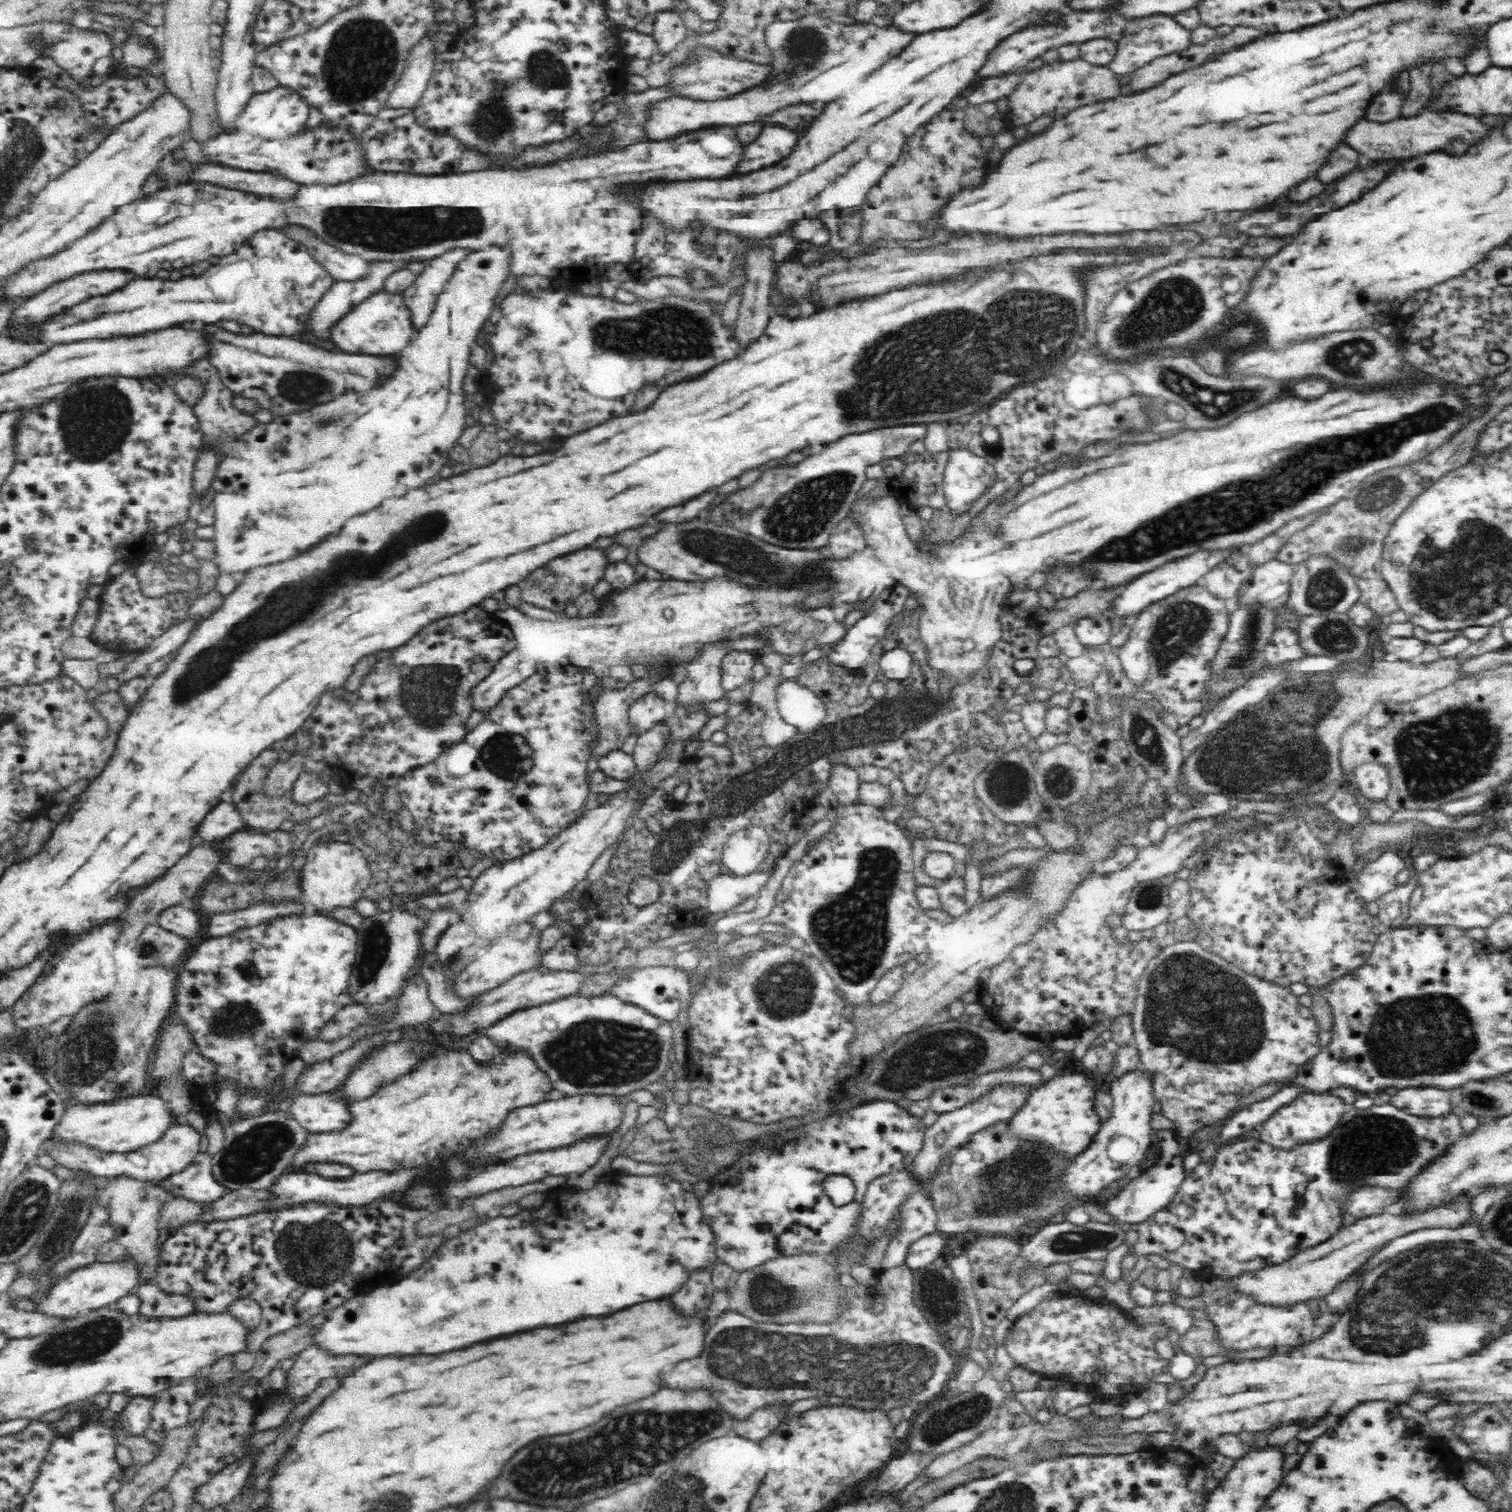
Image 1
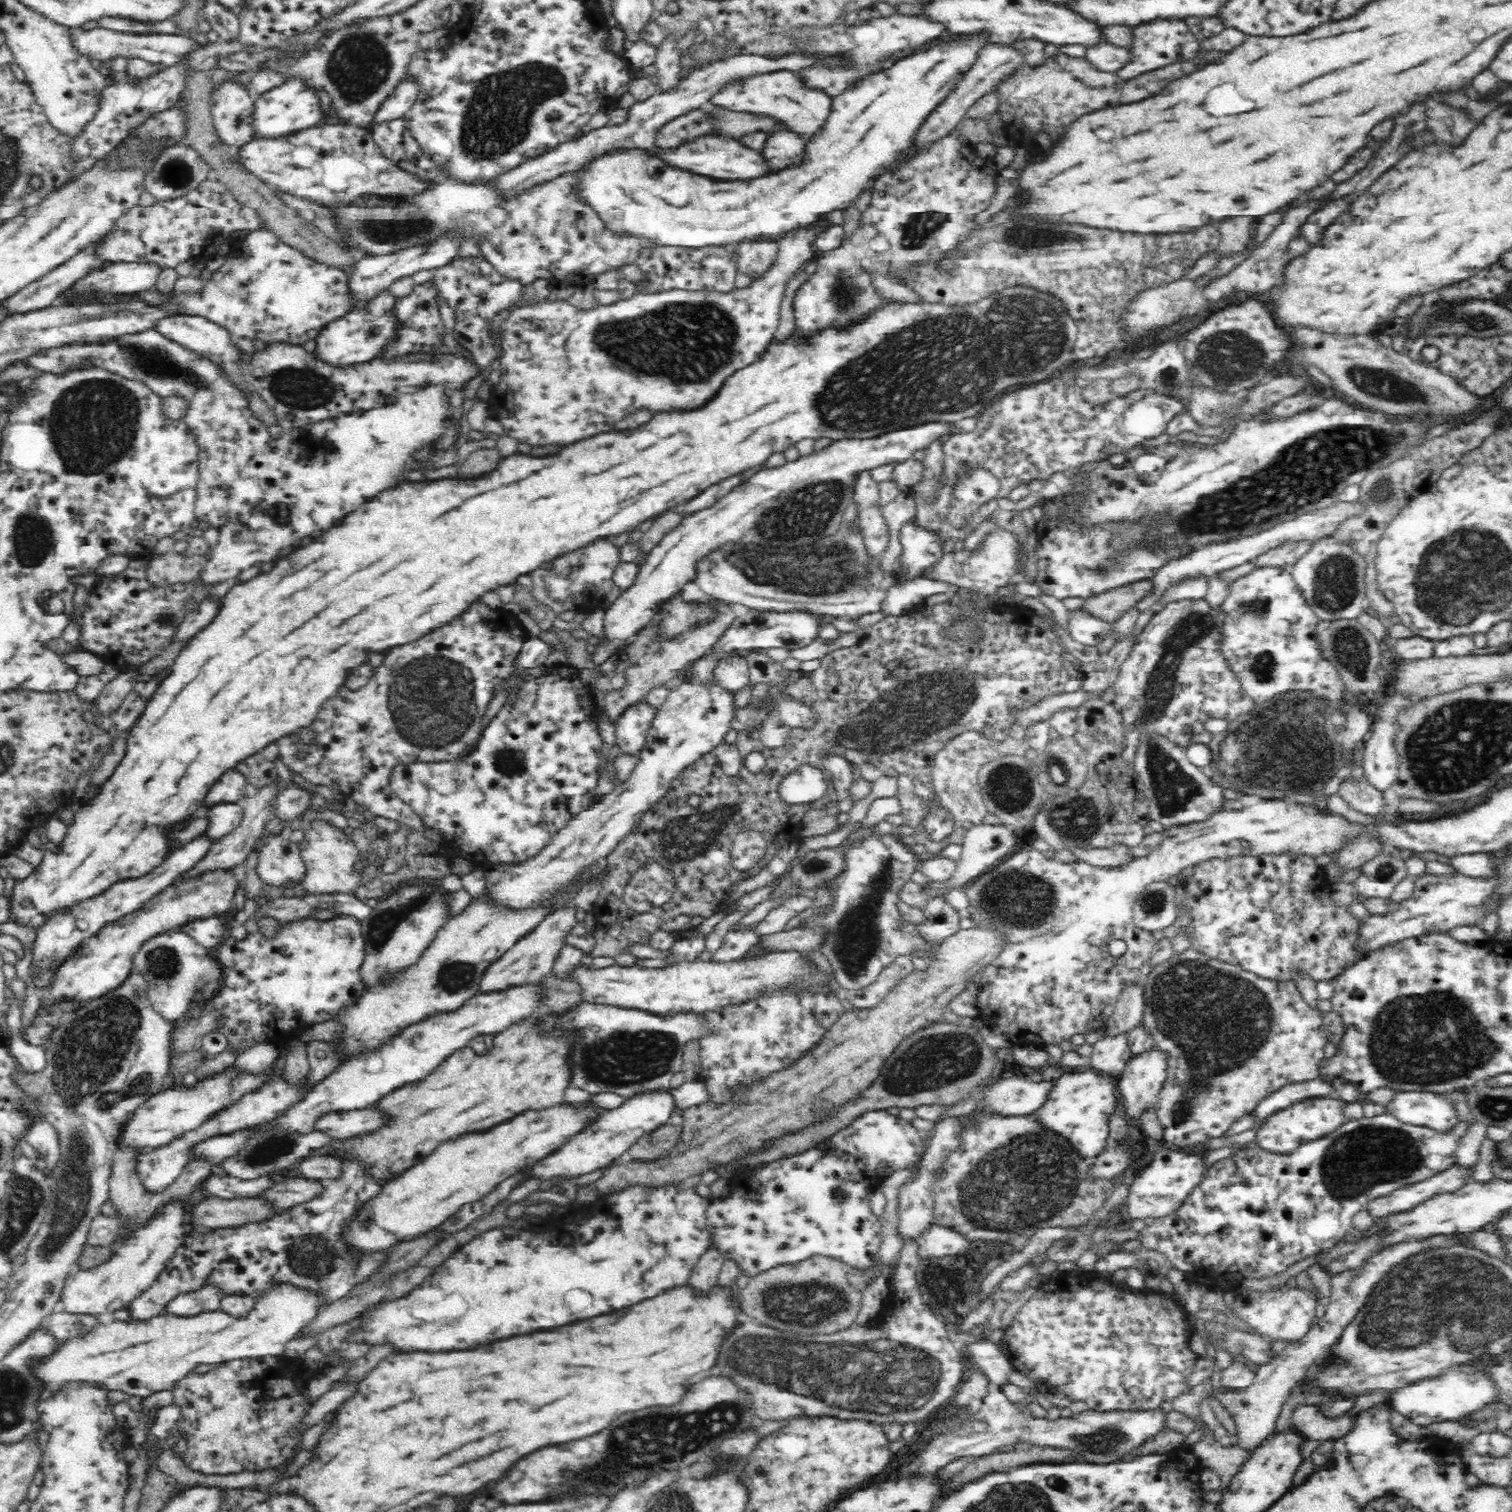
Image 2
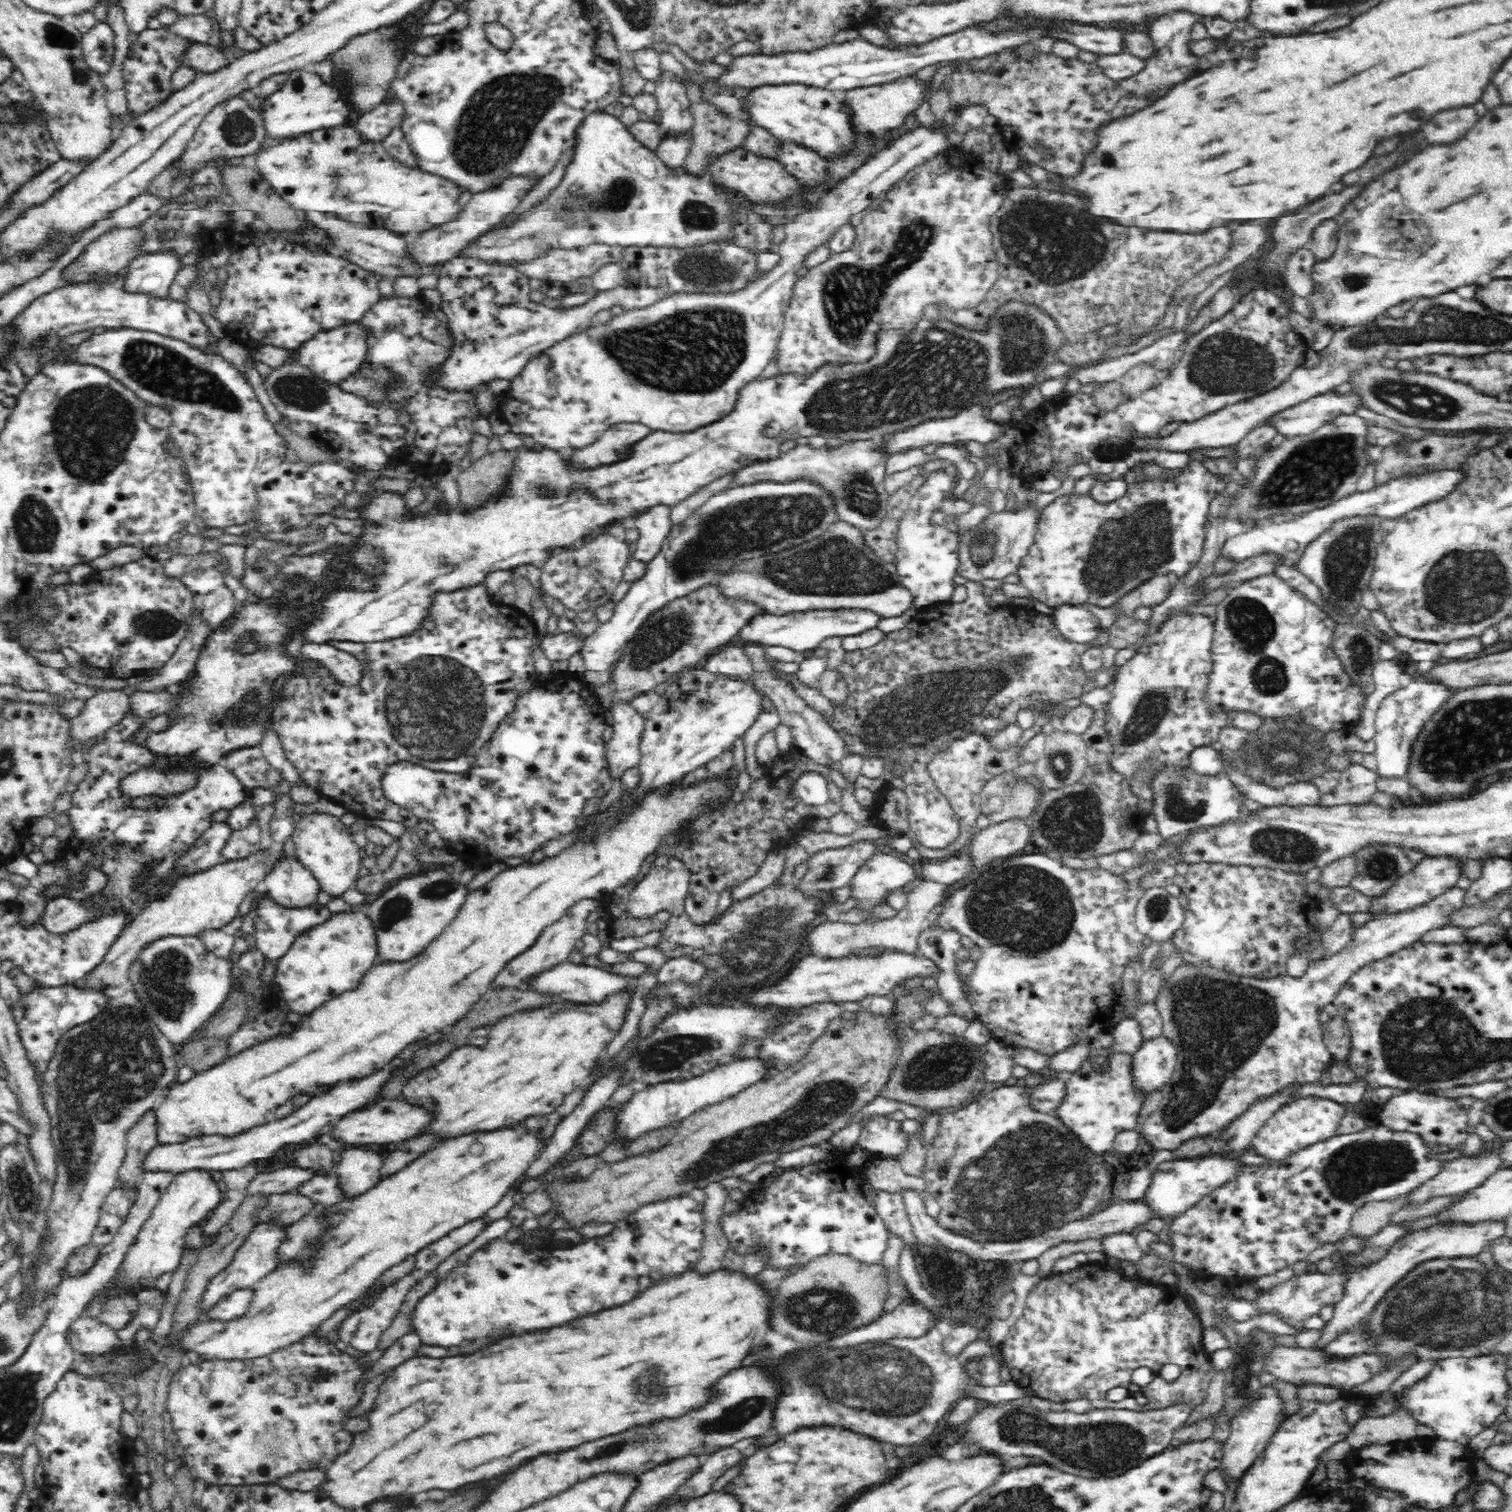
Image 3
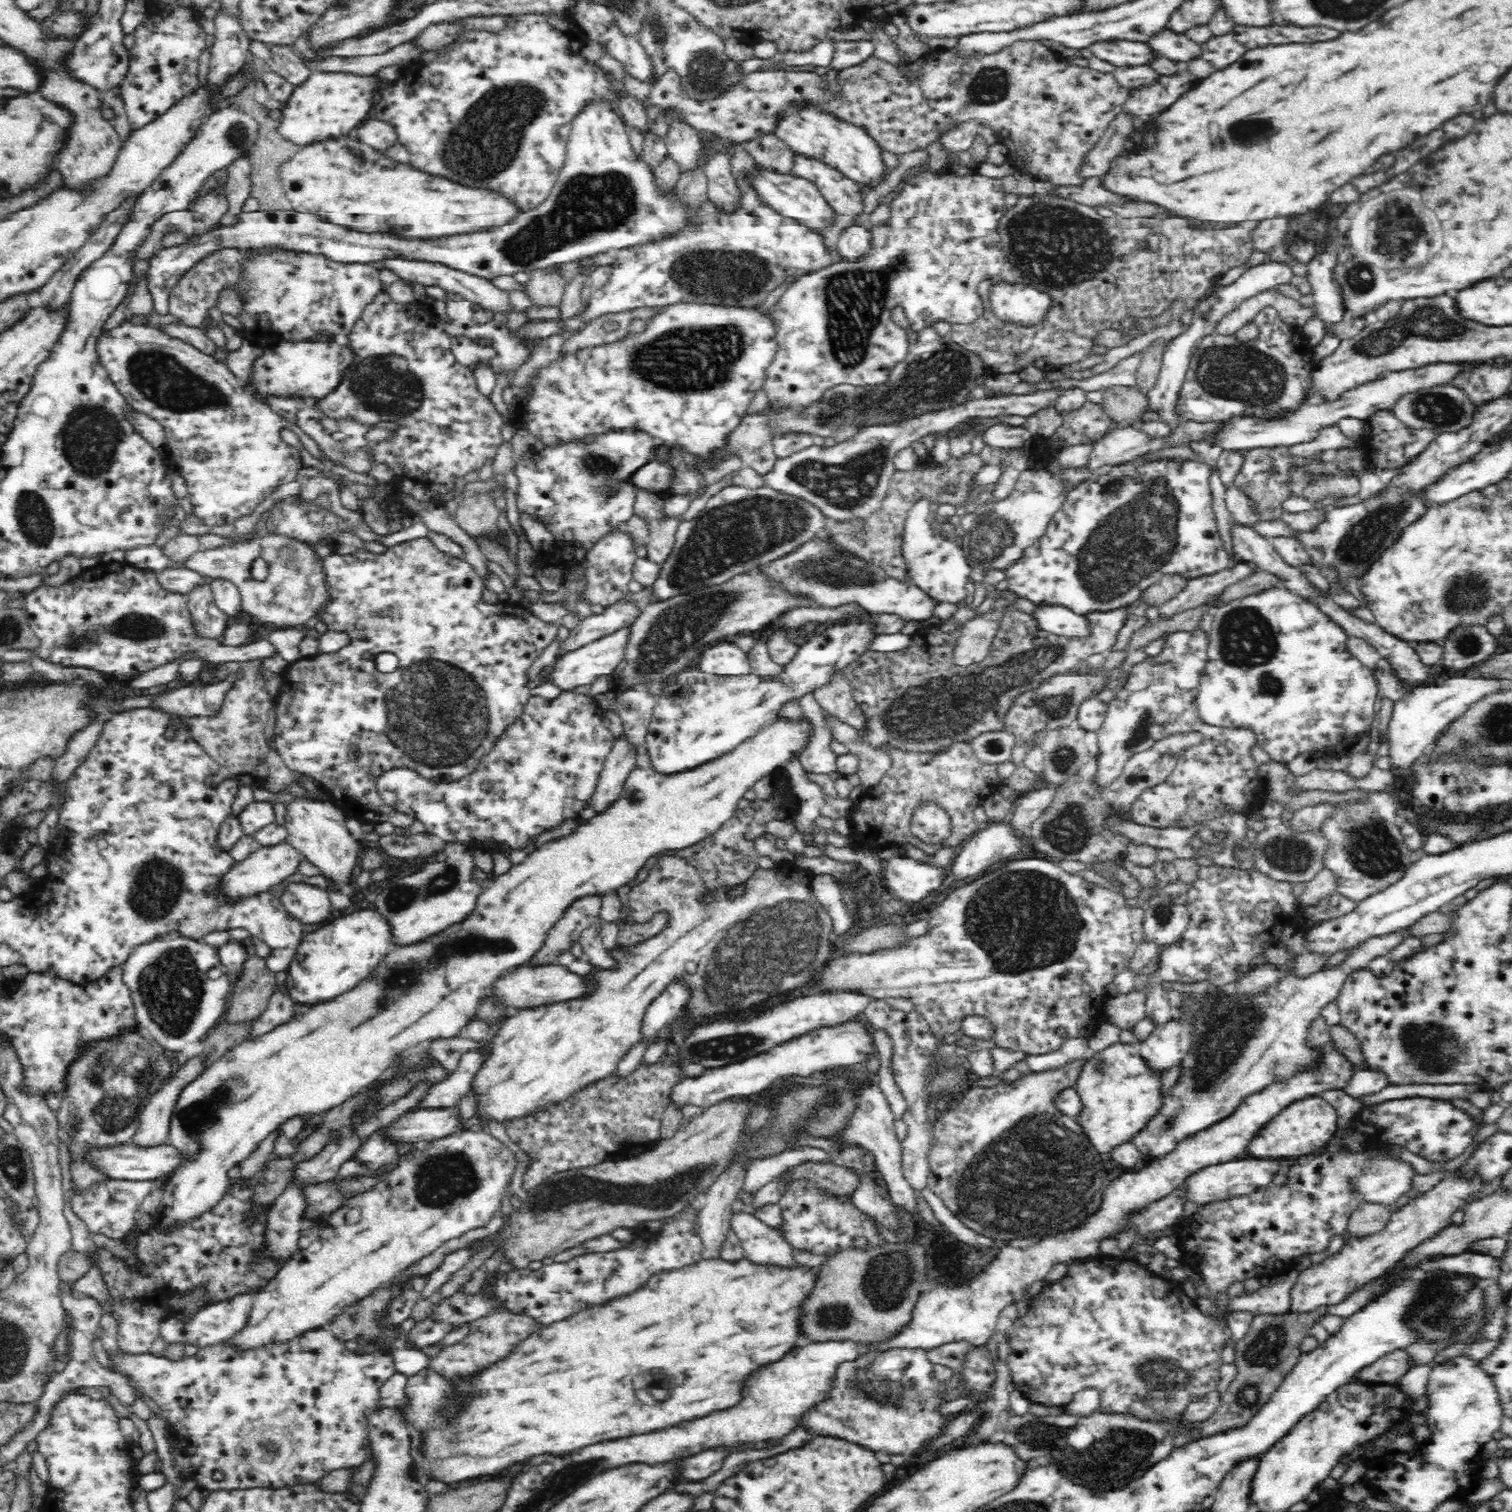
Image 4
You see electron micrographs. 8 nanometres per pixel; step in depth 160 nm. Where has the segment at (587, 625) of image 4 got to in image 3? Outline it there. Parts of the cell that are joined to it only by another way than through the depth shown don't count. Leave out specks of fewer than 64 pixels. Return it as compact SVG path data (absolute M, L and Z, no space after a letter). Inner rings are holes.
M577 632L561 633L558 636L546 636L540 640L538 648L542 650L544 658L556 662L568 662L575 653L578 653L584 644L584 637Z

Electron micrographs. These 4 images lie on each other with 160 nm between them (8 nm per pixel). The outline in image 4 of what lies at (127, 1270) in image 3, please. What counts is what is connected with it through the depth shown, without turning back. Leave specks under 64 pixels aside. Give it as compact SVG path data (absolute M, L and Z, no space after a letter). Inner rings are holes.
M777 720L762 727L756 736L748 738L720 758L689 772L669 777L654 773L649 765L638 765L624 782L618 800L611 802L606 810L597 813L585 824L578 825L570 835L536 847L522 863L512 865L505 874L495 876L478 894L474 908L462 922L424 942L393 947L378 964L378 968L354 990L324 1004L296 1005L294 1018L288 1024L280 1024L268 1034L247 1038L242 1044L228 1050L222 1058L212 1062L183 1086L173 1108L166 1142L185 1154L187 1162L178 1166L169 1176L154 1218L156 1232L170 1232L176 1228L176 1224L189 1223L205 1212L210 1212L225 1198L230 1188L227 1182L228 1171L246 1160L264 1138L278 1131L290 1118L304 1119L310 1114L326 1112L383 1078L380 1100L362 1110L355 1125L364 1122L378 1110L394 1104L398 1098L410 1092L416 1082L434 1084L444 1080L446 1072L436 1060L430 1068L414 1070L404 1078L395 1078L392 1070L395 1070L404 1054L414 1051L422 1043L463 1034L481 999L487 996L494 982L505 975L504 970L512 970L528 962L542 948L548 930L562 918L574 901L614 893L638 876L648 858L661 855L664 851L689 847L732 818L744 792L752 789L757 781L768 775L774 776L782 769L794 751L799 752L806 746L810 731L807 720Z

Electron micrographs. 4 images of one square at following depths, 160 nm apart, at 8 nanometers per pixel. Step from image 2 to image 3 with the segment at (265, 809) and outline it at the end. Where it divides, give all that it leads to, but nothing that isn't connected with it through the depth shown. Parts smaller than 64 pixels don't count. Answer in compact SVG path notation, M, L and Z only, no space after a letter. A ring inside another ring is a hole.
M254 817L244 828L231 832L230 842L220 851L221 857L226 861L233 861L259 852L259 839L260 826L258 819Z

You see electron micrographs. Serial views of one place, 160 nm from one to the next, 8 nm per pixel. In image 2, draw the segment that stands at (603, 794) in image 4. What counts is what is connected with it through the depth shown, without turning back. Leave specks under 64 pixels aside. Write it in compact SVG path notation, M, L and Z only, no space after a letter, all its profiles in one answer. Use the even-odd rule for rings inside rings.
M645 701L629 707L615 726L615 742L621 752L638 754L646 744L648 730L652 726L657 708Z

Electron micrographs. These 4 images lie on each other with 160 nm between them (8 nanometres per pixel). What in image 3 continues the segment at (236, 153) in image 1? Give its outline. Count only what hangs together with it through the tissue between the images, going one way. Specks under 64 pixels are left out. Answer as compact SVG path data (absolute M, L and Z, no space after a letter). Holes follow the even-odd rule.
M352 122L281 139L272 146L260 147L254 156L257 172L296 210L334 213L343 220L368 228L384 228L399 236L424 232L454 220L469 197L469 193L466 194L466 191L458 189L452 182L446 182L444 178L402 166L389 157L380 141L364 138Z

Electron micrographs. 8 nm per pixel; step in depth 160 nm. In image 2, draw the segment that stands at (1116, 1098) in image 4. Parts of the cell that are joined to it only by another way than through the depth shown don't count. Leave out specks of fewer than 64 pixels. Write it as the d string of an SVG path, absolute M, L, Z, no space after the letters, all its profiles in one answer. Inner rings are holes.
M1091 1068L1064 1073L1051 1084L1045 1101L1032 1116L1050 1132L1066 1138L1082 1156L1096 1156L1109 1143L1108 1122L1114 1114L1118 1077L1112 1077Z

